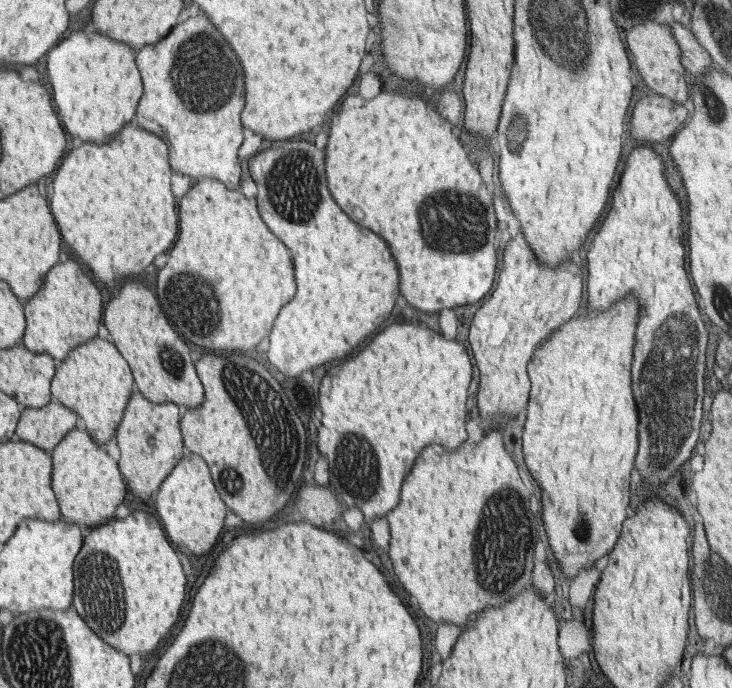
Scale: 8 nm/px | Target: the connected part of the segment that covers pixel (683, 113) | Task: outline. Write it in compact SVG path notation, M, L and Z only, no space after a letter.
M650 92L633 107L631 136L647 145L655 146L668 140L684 122L688 122L688 110L682 103L668 100L658 93Z

